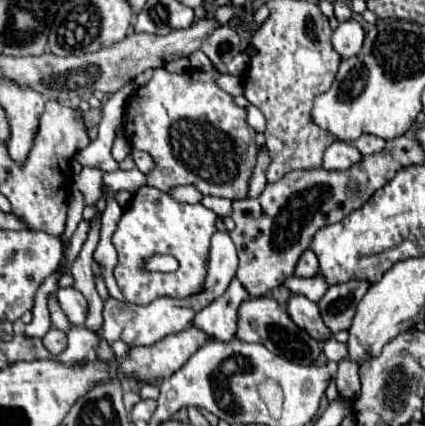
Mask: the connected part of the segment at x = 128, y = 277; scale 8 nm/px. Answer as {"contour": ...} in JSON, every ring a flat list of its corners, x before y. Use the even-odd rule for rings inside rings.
{"contour":[[142,186,130,198,130,202,128,202,120,222,118,222,118,228,112,236,112,244,118,250,118,264,116,264,116,270,114,270,114,278,116,278,116,284,122,290,124,298,132,304,150,304,154,298,160,298,160,296,186,298,190,294,196,294,202,288,202,282,204,282,204,276,206,276,210,238,218,230,216,220,218,220,218,216,212,210,204,208,202,204,180,204,180,202,172,200,166,192],[152,254,172,254,180,262,180,268,176,272,170,272,170,274,144,272,142,264]]}

